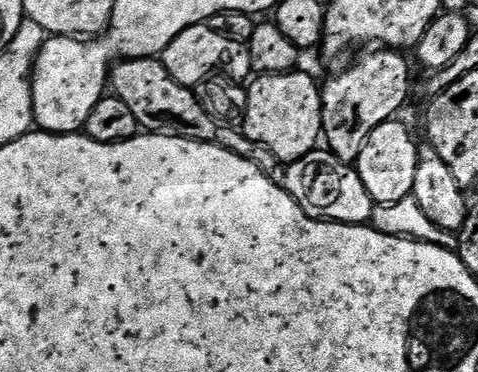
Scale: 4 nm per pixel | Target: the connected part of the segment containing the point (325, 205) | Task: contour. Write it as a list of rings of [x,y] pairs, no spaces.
[[[310,152],[305,154],[305,158],[297,158],[286,165],[286,169],[283,188],[309,218],[328,220],[334,224],[367,224],[370,221],[376,204],[369,198],[369,190],[365,190],[361,174],[352,165],[337,159],[332,152]]]

